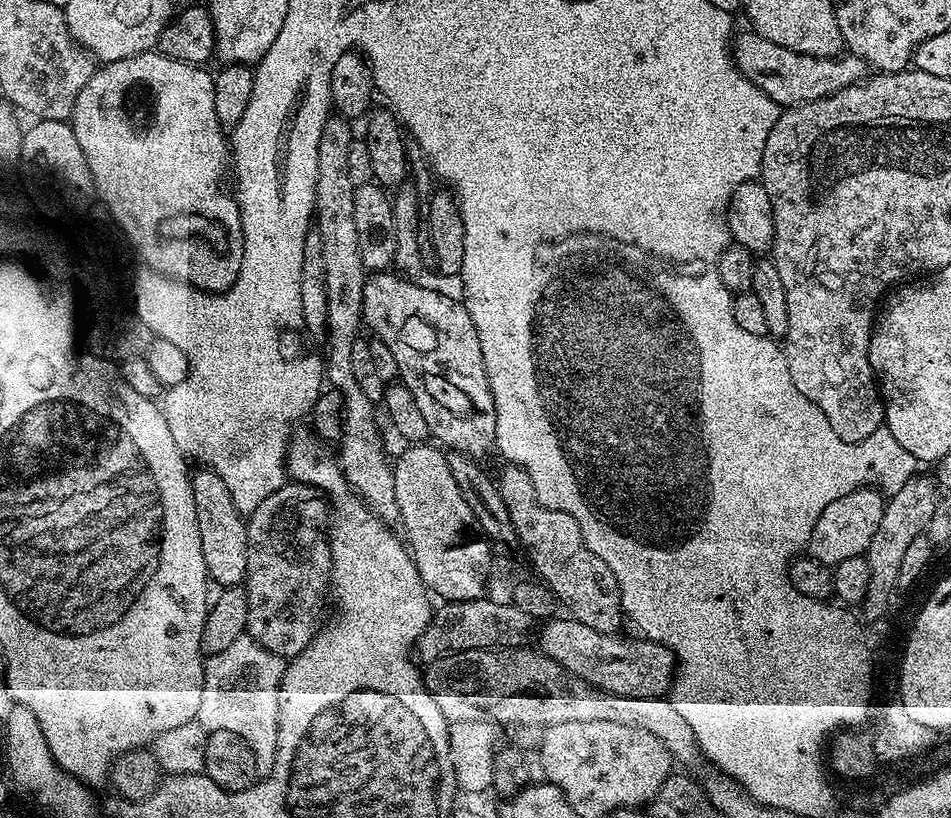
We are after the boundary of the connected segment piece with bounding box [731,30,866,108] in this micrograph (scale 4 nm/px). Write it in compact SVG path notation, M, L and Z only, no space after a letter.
M755 30L747 31L741 36L739 33L731 45L736 68L746 78L750 78L750 82L754 82L754 86L758 86L762 94L774 98L774 102L784 108L793 108L795 104L826 98L846 86L858 84L865 79L866 65L862 58L851 54L839 56L802 54L786 46L778 46L778 42L770 42L770 38L762 38Z

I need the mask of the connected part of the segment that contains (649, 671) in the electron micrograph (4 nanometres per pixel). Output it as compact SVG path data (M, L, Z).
M571 618L558 619L549 619L543 625L538 648L572 676L615 696L659 700L669 695L677 662L666 646L643 638L623 640L620 634L595 632L590 626Z

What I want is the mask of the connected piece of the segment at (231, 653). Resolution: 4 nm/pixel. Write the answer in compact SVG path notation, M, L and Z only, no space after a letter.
M249 636L239 638L226 650L213 653L204 667L202 703L197 720L208 732L227 730L242 738L255 756L257 771L271 772L280 734L280 685L286 662L253 642Z

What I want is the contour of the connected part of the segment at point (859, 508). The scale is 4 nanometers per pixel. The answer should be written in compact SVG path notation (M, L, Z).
M875 486L855 488L850 494L842 494L842 498L834 498L834 502L822 510L822 518L818 518L816 528L810 534L807 555L825 566L841 564L846 562L846 558L864 556L878 531L878 522L882 522L884 517L885 503L885 493Z

